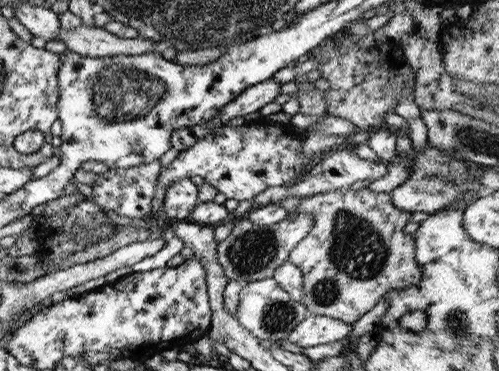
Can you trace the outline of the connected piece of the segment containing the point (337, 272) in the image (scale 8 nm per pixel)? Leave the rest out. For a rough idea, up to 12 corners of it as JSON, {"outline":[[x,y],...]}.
{"outline":[[388,192],[302,197],[287,254],[307,313],[351,325],[417,286]]}

